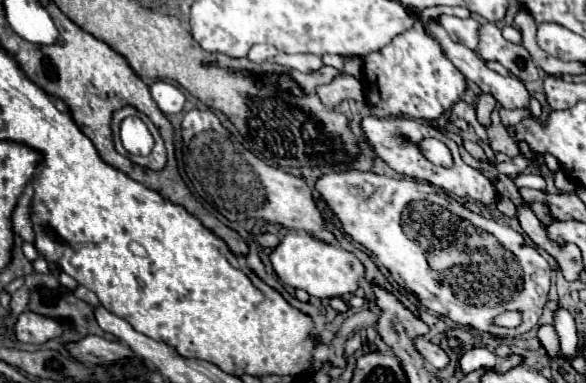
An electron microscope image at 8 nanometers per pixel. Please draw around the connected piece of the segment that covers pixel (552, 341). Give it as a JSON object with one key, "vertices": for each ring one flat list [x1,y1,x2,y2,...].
{"vertices":[[540,325,538,327,538,341,548,357,560,357,560,339,552,325]]}

